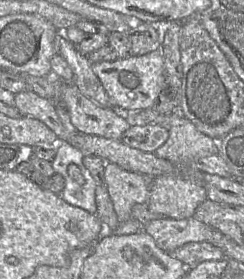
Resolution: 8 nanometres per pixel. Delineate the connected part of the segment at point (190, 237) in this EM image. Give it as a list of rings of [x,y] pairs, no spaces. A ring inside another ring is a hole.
[[[192,216],[187,219],[153,219],[143,226],[143,231],[151,235],[163,251],[172,252],[190,242],[210,242],[217,230]]]

